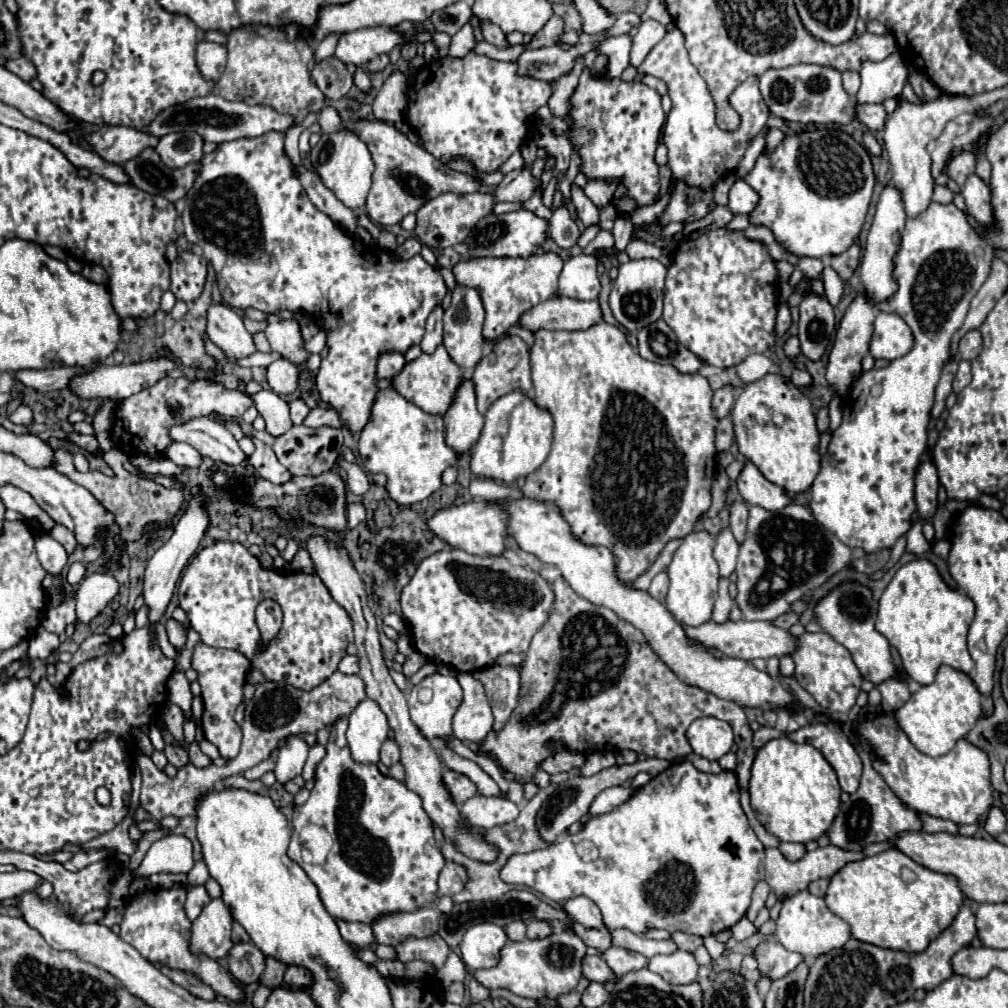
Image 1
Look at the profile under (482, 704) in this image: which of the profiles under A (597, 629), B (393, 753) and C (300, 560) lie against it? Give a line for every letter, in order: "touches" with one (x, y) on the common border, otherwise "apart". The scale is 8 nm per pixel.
A: touches (486, 737)
B: apart
C: apart

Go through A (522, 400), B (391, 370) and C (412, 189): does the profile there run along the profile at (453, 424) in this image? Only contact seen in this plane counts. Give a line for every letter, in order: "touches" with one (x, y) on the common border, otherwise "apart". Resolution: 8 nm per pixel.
A: touches (480, 432)
B: apart
C: apart

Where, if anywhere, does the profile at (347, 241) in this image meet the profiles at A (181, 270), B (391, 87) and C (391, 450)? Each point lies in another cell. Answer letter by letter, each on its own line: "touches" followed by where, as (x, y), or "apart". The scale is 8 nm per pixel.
A: touches (204, 257)
B: apart
C: touches (370, 414)

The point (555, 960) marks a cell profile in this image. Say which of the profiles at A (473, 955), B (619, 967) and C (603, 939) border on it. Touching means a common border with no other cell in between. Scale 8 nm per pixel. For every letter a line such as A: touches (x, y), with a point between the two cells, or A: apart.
A: touches (496, 963)
B: apart
C: touches (579, 939)

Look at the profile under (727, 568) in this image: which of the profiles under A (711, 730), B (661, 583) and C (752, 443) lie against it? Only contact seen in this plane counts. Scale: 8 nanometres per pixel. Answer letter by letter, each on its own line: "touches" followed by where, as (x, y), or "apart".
A: apart
B: apart
C: apart

